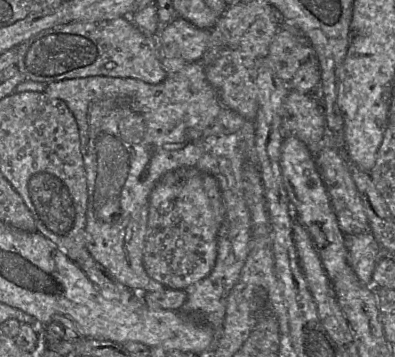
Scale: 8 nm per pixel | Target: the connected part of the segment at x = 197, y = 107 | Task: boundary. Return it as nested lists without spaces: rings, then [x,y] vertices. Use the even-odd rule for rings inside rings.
[[[177,17],[170,25],[168,25],[162,32],[157,30],[157,34],[149,36],[155,42],[159,59],[163,69],[166,72],[166,78],[159,84],[148,84],[141,80],[129,77],[110,77],[110,76],[88,76],[83,78],[65,79],[46,83],[44,94],[62,100],[69,110],[72,112],[79,129],[80,150],[83,158],[84,168],[87,178],[88,202],[86,213],[86,248],[92,257],[99,262],[108,272],[119,282],[126,285],[135,292],[156,292],[162,291],[166,287],[161,283],[152,279],[146,272],[143,264],[145,239],[148,225],[149,213],[149,197],[158,182],[158,180],[167,172],[178,169],[180,167],[193,167],[204,173],[213,176],[219,186],[224,207],[224,218],[217,235],[217,258],[215,265],[210,274],[204,279],[191,284],[185,289],[187,294],[186,301],[181,310],[188,313],[199,313],[212,325],[216,338],[218,341],[221,338],[222,327],[225,319],[226,305],[229,294],[239,279],[241,270],[245,264],[249,253],[249,243],[251,240],[251,218],[246,202],[241,192],[241,167],[242,167],[242,150],[243,143],[249,145],[251,149],[251,157],[254,161],[256,159],[255,150],[255,121],[250,121],[239,115],[237,112],[224,105],[216,90],[212,87],[206,78],[201,58],[204,54],[211,35],[211,30],[200,29],[190,22]]]

